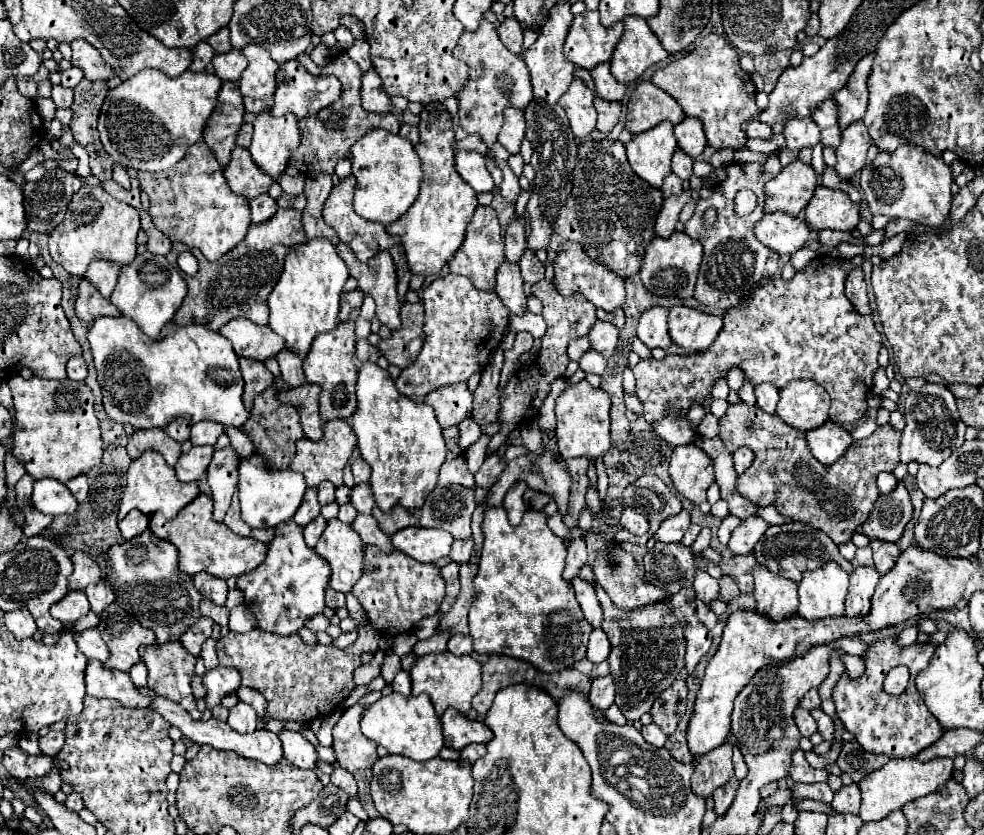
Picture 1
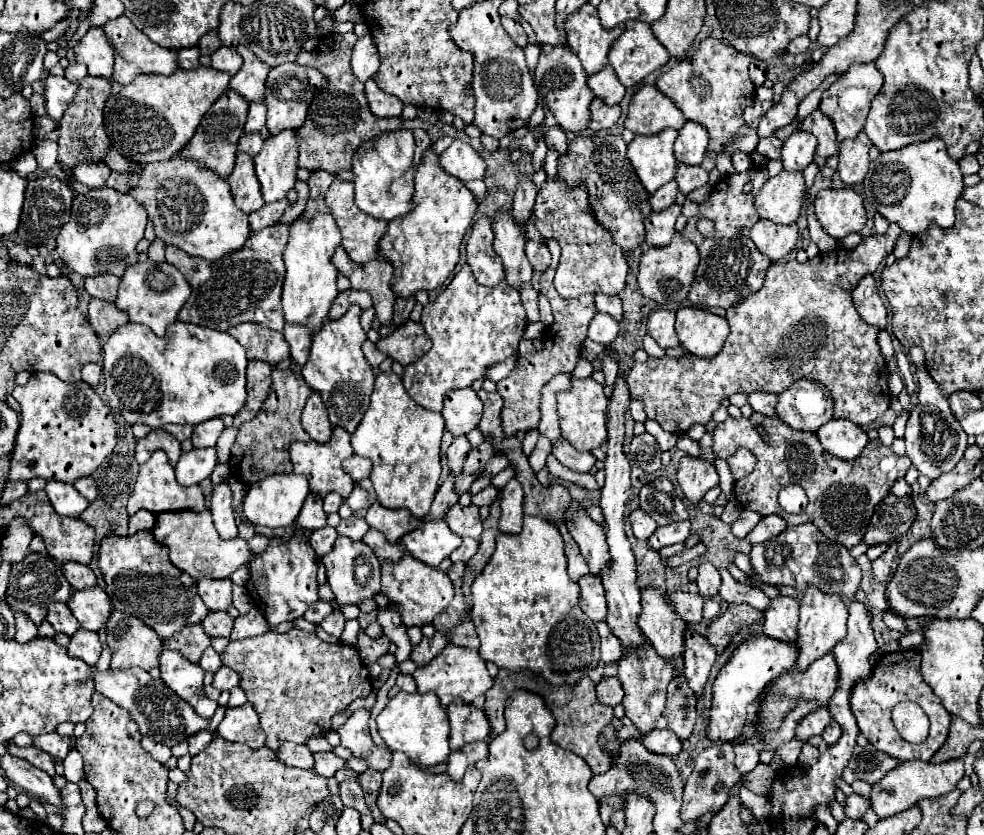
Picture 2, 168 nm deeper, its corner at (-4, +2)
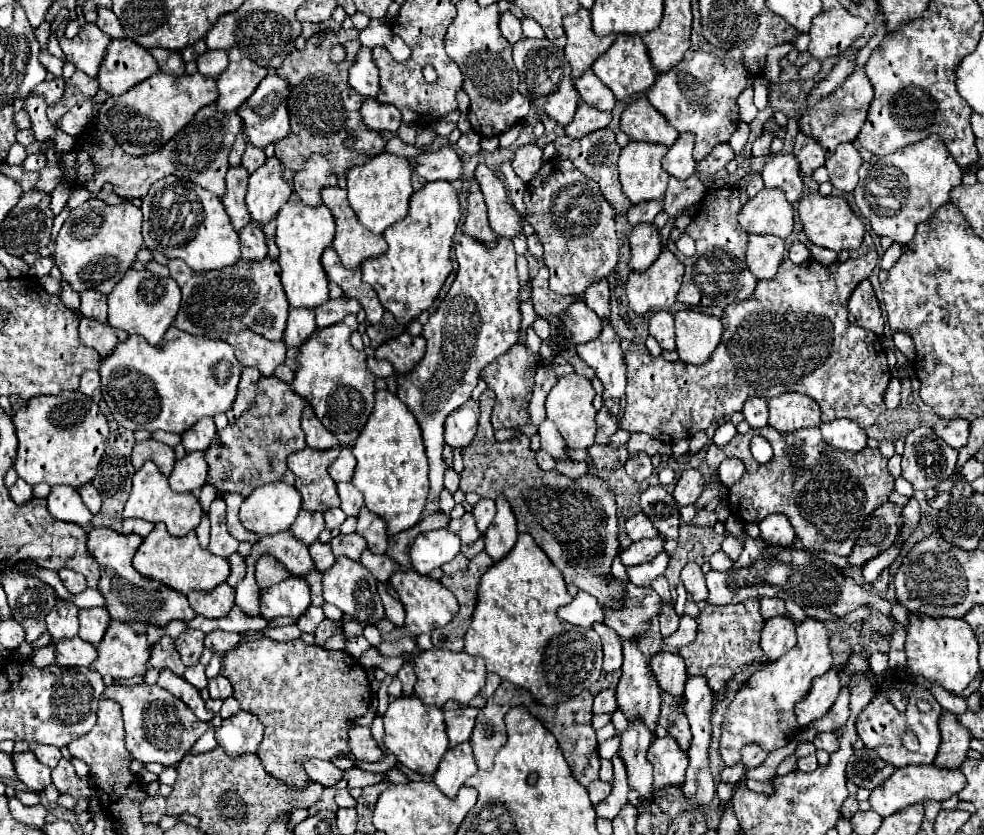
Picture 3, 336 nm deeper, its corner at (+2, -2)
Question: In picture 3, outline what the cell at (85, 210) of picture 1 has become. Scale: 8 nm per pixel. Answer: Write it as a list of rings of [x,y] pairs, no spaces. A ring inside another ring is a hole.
[[[92,197],[78,209],[74,209],[68,219],[64,221],[58,239],[56,239],[56,249],[54,249],[54,263],[62,271],[62,279],[78,293],[94,289],[104,295],[108,295],[114,285],[126,275],[126,271],[132,267],[136,261],[136,253],[142,249],[142,211],[134,207],[132,203],[122,203],[122,205],[104,205],[100,199]]]

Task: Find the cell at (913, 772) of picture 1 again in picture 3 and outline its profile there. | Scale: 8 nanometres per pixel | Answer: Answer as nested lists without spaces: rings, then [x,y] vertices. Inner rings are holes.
[[[910,765],[896,769],[888,781],[878,785],[872,795],[870,795],[870,805],[872,811],[876,811],[882,817],[890,817],[896,811],[902,811],[908,805],[914,803],[924,803],[926,799],[934,801],[946,801],[948,797],[960,793],[966,787],[966,777],[960,769],[938,769],[934,765]]]

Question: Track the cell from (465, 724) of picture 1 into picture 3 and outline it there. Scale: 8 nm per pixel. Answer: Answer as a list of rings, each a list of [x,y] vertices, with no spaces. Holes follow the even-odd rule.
[[[448,701],[444,707],[444,719],[446,719],[446,731],[450,737],[450,747],[456,747],[470,739],[474,721],[478,715],[478,709],[474,707],[462,707],[456,701]]]

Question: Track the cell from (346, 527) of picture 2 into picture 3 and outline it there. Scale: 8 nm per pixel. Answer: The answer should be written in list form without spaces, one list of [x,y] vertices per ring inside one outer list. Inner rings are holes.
[[[350,533],[350,535],[338,535],[336,539],[332,539],[330,547],[334,557],[348,557],[352,561],[360,561],[362,551],[366,549],[366,541],[364,537]]]

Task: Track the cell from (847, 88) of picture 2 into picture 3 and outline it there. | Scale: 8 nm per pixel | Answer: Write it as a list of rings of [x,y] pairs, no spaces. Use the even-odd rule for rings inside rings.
[[[854,71],[842,85],[840,89],[836,91],[834,95],[838,99],[838,103],[826,103],[826,99],[820,99],[814,107],[808,107],[808,109],[802,109],[800,115],[798,115],[798,127],[804,135],[808,137],[814,137],[814,141],[818,141],[826,153],[826,157],[830,157],[836,147],[840,143],[852,143],[864,121],[866,121],[866,111],[868,111],[868,105],[874,97],[874,91],[872,91],[872,83],[868,81],[866,73],[864,71]]]

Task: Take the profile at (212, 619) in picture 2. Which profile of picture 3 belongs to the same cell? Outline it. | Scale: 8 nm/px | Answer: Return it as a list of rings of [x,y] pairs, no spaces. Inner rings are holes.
[[[212,631],[206,635],[204,645],[212,651],[212,653],[228,653],[230,649],[236,649],[240,645],[240,635],[238,633],[226,633],[226,631]]]

